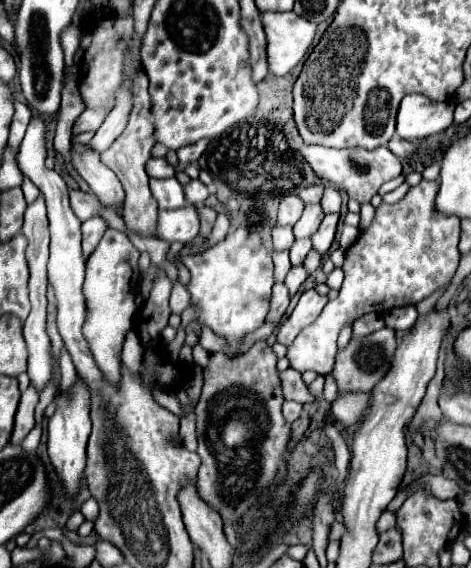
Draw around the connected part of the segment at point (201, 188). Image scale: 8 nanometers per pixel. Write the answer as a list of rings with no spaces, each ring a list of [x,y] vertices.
[[[190,180],[190,182],[184,186],[184,194],[186,194],[188,204],[194,204],[194,206],[204,204],[204,200],[210,196],[208,188],[206,188],[200,180]]]

